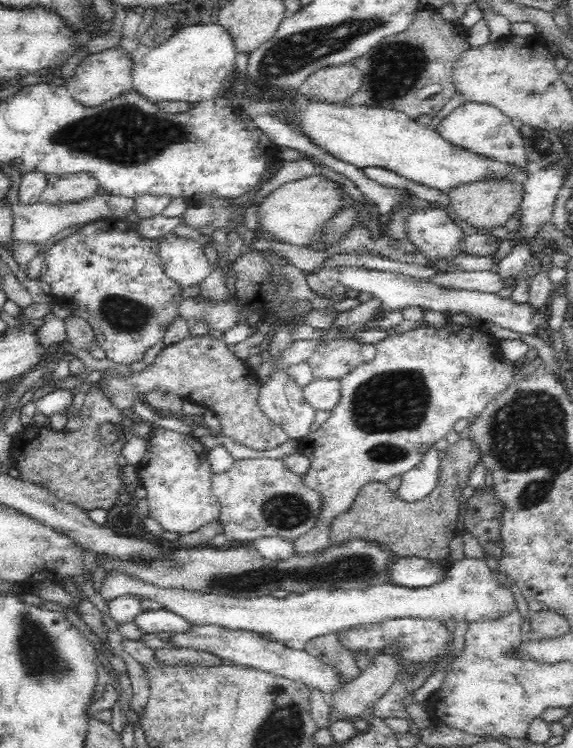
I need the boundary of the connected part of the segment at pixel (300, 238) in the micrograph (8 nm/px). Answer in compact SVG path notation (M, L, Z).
M317 172L314 176L288 182L266 195L258 208L258 228L279 242L304 247L320 236L322 224L343 204L346 194L338 183Z

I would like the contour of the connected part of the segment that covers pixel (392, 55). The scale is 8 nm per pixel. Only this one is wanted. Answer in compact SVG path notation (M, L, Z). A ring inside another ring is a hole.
M422 8L415 14L415 21L404 32L384 37L377 42L366 54L355 58L352 62L362 73L360 90L346 100L344 104L376 106L388 108L400 113L405 113L410 119L416 120L418 116L436 116L448 101L457 92L452 82L452 70L456 56L468 50L466 31L457 22L447 21L436 8ZM440 83L442 91L439 97L429 100L419 100L418 92L428 84Z

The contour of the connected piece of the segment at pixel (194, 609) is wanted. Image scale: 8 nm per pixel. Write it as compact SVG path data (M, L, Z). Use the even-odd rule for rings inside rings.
M464 557L446 571L441 583L425 588L404 588L388 583L367 587L365 590L323 587L292 593L287 598L275 598L269 595L247 600L178 588L160 588L123 570L110 570L106 571L100 595L106 603L122 596L134 596L139 602L154 600L162 606L162 609L184 617L194 626L214 625L230 630L271 634L288 648L302 651L305 650L306 643L312 639L336 634L340 630L362 624L402 618L442 622L453 619L455 622L463 621L468 624L492 619L512 611L516 608L513 594L499 588L490 572L486 560Z

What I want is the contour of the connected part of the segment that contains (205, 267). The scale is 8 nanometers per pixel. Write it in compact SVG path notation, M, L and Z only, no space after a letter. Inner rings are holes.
M174 231L164 234L159 242L159 256L165 273L181 288L199 285L213 268L198 242L178 237Z

